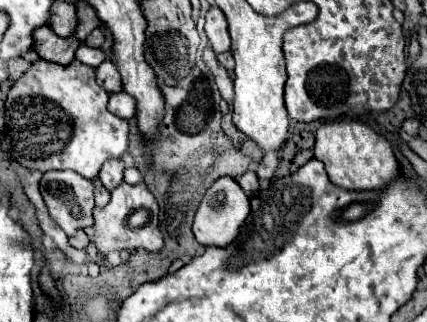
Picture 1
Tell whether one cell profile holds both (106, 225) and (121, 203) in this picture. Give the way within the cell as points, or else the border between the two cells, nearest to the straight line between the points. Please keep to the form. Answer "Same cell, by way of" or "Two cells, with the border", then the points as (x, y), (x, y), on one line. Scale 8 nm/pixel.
Same cell, by way of (109, 213)

